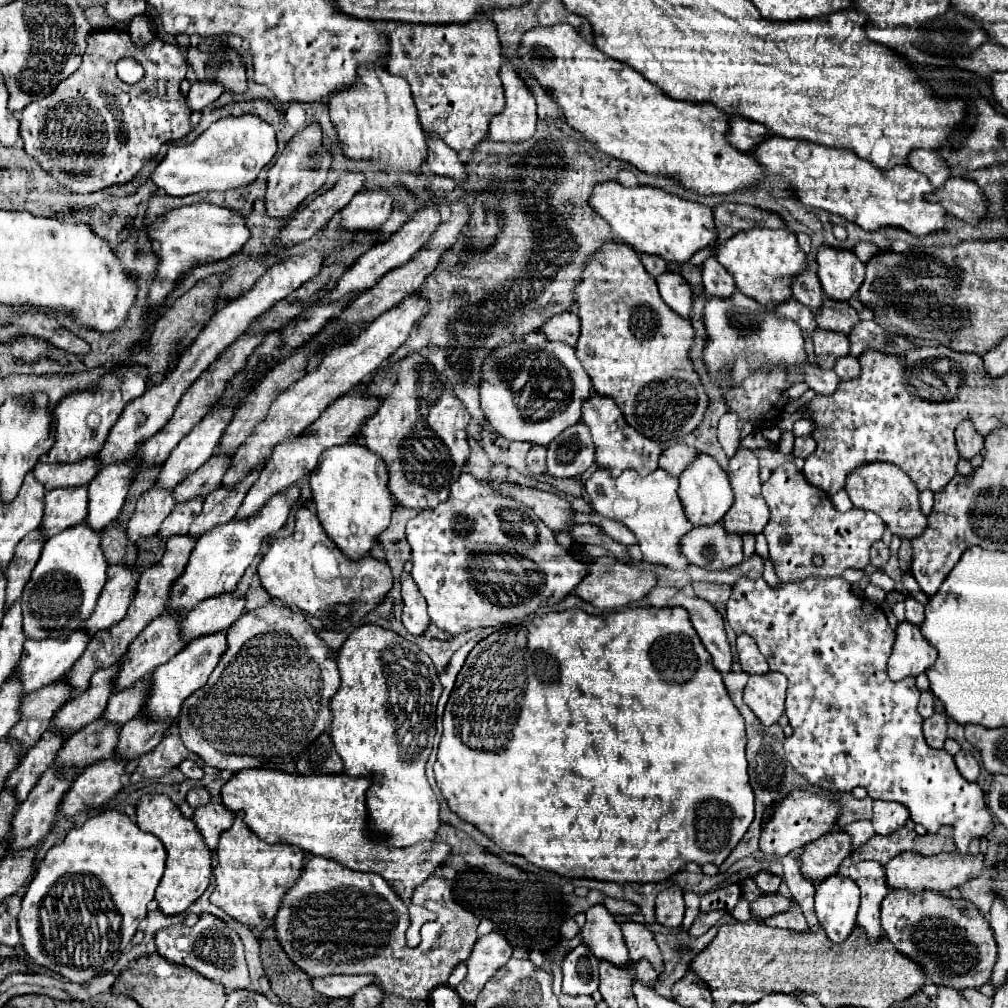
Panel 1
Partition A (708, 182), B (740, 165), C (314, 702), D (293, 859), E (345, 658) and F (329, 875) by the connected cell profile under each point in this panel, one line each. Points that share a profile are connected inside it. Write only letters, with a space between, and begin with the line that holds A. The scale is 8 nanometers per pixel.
A B
C
D
E
F

